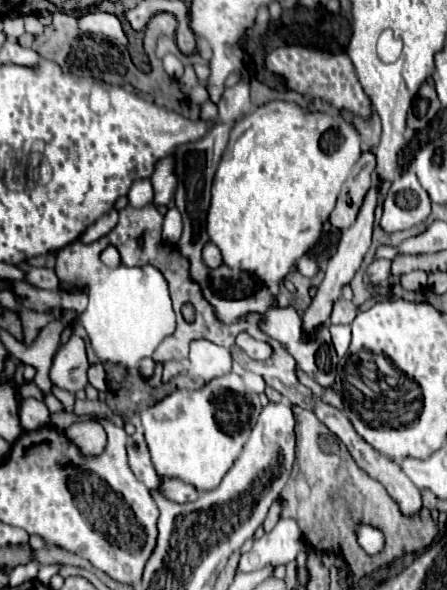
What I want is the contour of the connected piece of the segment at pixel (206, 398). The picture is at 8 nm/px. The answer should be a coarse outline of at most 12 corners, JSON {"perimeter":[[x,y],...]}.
{"perimeter":[[230,372],[142,418],[164,478],[214,490],[262,412]]}

